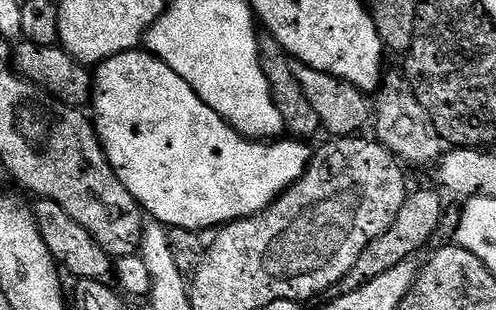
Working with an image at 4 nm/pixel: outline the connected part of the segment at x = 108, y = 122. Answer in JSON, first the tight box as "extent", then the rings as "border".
{"extent":[90,48,314,232],"border":[[[144,48],[127,50],[118,56],[106,59],[105,62],[99,63],[95,67],[90,110],[94,115],[96,135],[99,136],[100,143],[104,145],[104,155],[108,157],[108,163],[116,169],[118,180],[122,180],[122,184],[128,189],[130,196],[134,196],[141,211],[149,219],[155,220],[165,228],[186,228],[199,232],[223,228],[229,222],[239,222],[241,218],[253,218],[256,214],[267,210],[289,186],[292,186],[299,178],[303,178],[313,161],[314,150],[313,147],[308,147],[310,145],[307,141],[276,140],[269,144],[264,140],[244,137],[226,119],[218,116],[218,112],[214,112],[214,108],[206,105],[194,92],[194,88],[190,88],[190,84],[186,80],[182,80],[182,76],[178,76],[178,72],[174,72],[174,68],[170,68],[170,64],[166,64],[161,58]]]}

